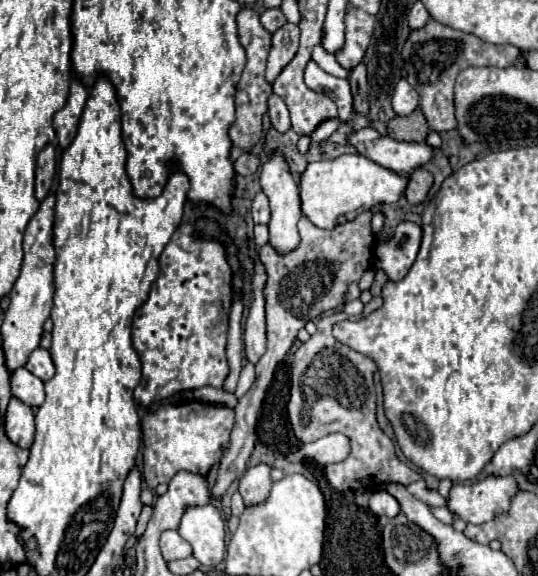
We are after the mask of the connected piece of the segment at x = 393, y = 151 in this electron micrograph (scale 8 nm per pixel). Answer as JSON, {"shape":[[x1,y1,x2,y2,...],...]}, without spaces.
{"shape":[[362,128,350,134,348,144,354,146,358,154,400,174,410,174,432,158,432,148,428,144,396,142,388,136,380,136,374,128]]}

